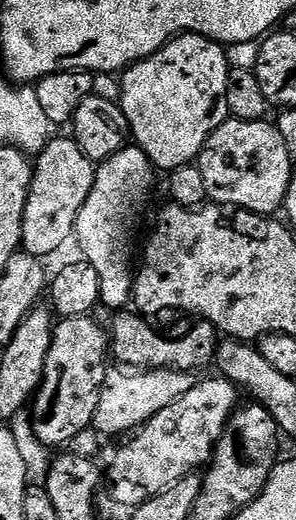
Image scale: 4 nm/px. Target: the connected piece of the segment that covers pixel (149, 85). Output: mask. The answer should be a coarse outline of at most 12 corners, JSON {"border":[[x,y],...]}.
{"border":[[178,34],[124,69],[154,169],[200,157],[229,116],[226,49]]}

